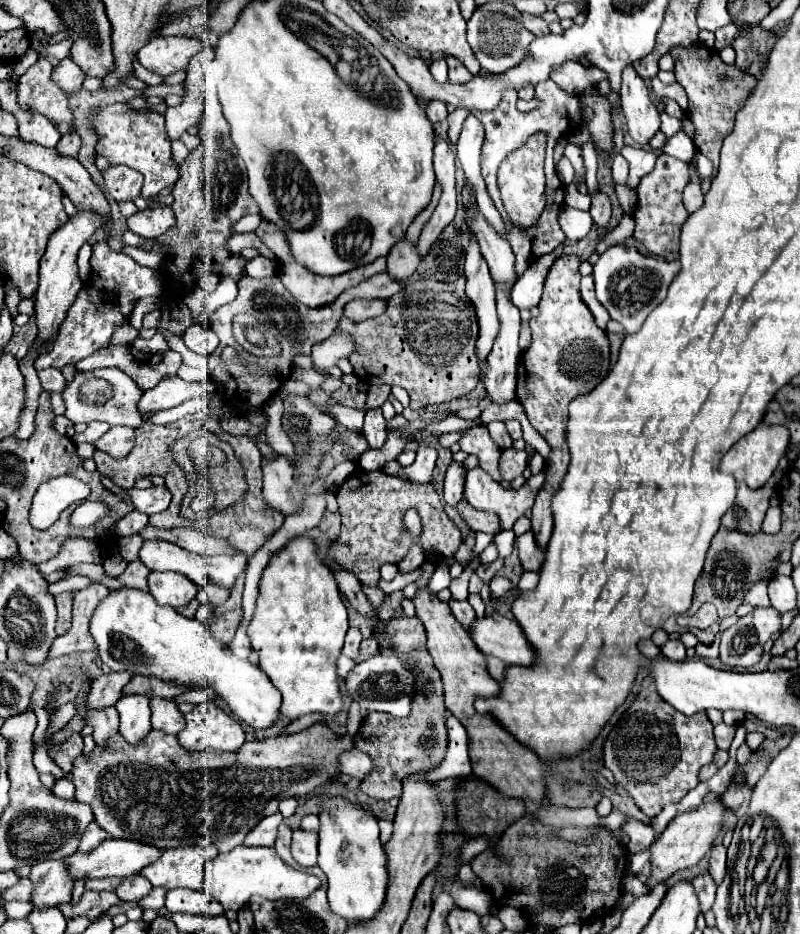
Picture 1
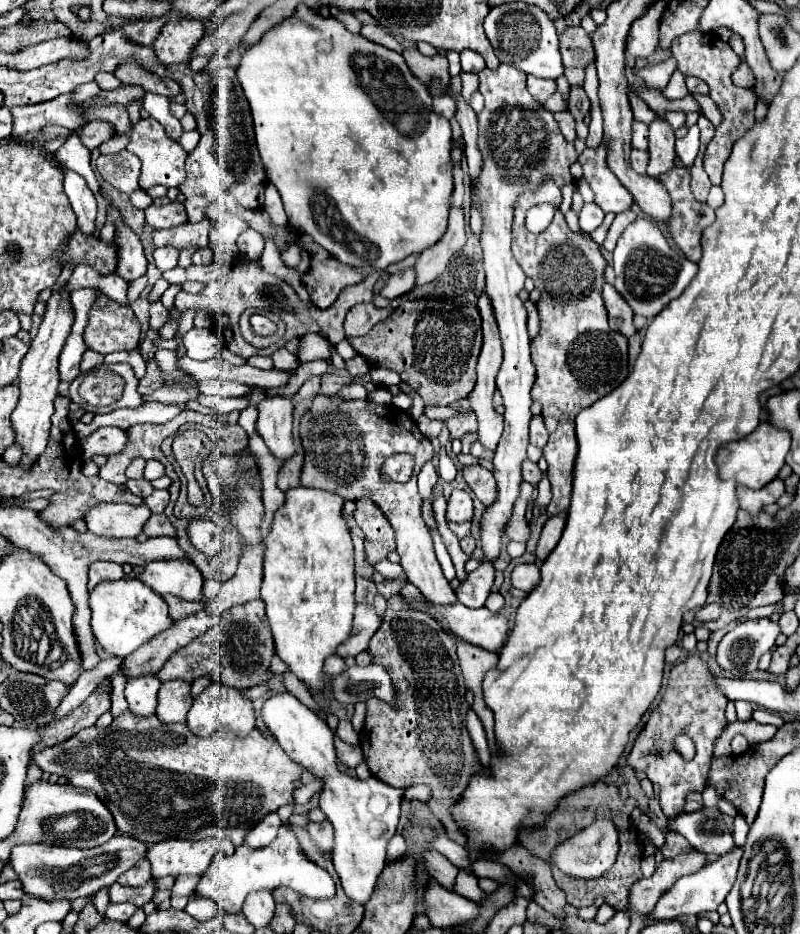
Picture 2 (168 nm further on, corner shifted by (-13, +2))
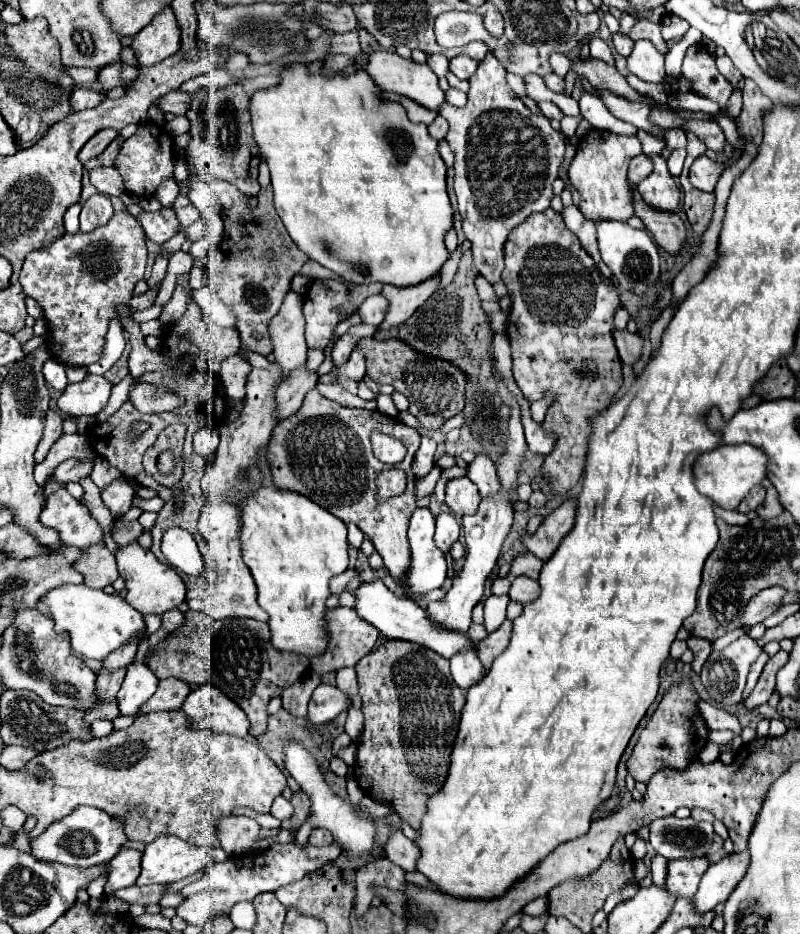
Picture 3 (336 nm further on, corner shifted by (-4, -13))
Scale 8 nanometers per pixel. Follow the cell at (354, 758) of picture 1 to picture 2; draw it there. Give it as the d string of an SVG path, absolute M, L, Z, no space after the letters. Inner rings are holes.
M335 737L335 749L337 749L337 759L341 763L345 763L349 769L355 769L363 761L361 747L353 747L353 745L345 743L345 741L341 741L339 737Z

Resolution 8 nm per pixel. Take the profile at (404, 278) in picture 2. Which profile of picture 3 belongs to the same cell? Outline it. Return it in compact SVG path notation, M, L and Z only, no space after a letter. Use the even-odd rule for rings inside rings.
M376 294L376 296L366 298L366 300L360 304L358 314L360 314L360 318L362 318L364 324L378 326L378 324L384 320L384 314L386 314L386 300L384 300L384 296Z

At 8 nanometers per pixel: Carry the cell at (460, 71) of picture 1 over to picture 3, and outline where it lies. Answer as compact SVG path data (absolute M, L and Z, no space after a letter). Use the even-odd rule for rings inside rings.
M456 56L450 60L450 70L460 78L460 80L468 80L478 68L478 62L468 58L468 56Z

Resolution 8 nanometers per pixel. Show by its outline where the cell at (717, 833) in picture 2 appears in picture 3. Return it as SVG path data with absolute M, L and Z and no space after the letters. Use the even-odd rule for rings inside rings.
M674 814L656 818L650 824L650 844L666 860L706 856L714 840L710 822L696 822L692 818L680 820Z

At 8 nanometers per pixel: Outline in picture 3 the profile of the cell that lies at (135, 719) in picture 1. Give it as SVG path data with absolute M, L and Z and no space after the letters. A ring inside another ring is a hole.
M134 662L128 666L122 688L118 690L118 708L122 716L132 716L138 708L156 692L158 678L144 662Z

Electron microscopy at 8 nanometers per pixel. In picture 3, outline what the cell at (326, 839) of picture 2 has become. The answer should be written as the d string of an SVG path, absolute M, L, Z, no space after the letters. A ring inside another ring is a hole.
M314 828L314 830L312 830L312 834L310 834L310 844L312 844L312 846L332 844L332 842L334 842L332 834L330 834L328 830L324 830L324 828Z

